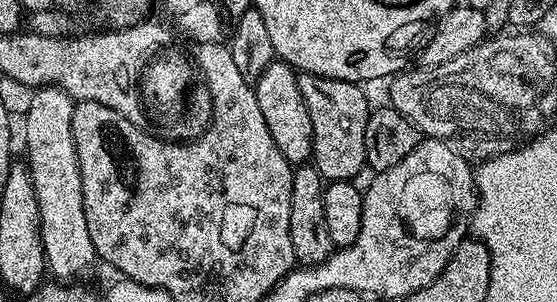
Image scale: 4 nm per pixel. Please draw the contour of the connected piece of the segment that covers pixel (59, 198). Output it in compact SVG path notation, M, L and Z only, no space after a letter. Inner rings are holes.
M55 85L37 88L33 93L36 94L24 121L24 145L28 148L26 164L34 183L34 195L38 195L44 259L53 278L80 279L92 264L97 264L98 258L94 243L90 243L90 231L86 231L82 175L72 130L74 102L70 94Z

